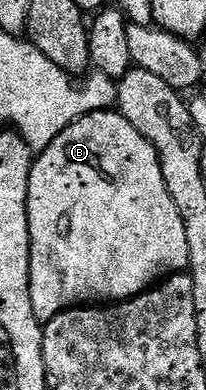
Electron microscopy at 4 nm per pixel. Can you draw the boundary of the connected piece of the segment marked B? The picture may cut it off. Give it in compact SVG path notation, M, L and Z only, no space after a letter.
M106 110L98 112L90 112L86 116L74 121L73 124L66 126L61 134L47 148L40 153L33 161L33 169L29 175L29 197L27 198L27 214L29 215L29 289L31 290L31 310L35 314L35 318L39 321L50 320L55 318L61 312L66 312L68 308L74 306L93 306L98 302L120 302L123 300L130 300L133 296L137 296L140 292L146 291L158 282L174 275L181 274L188 269L189 266L189 251L187 250L187 230L183 230L183 218L179 218L179 210L175 207L175 202L171 199L171 194L167 191L167 182L163 180L163 170L161 160L158 158L158 152L148 142L139 130L132 126L131 122L127 122L121 114L115 110Z

